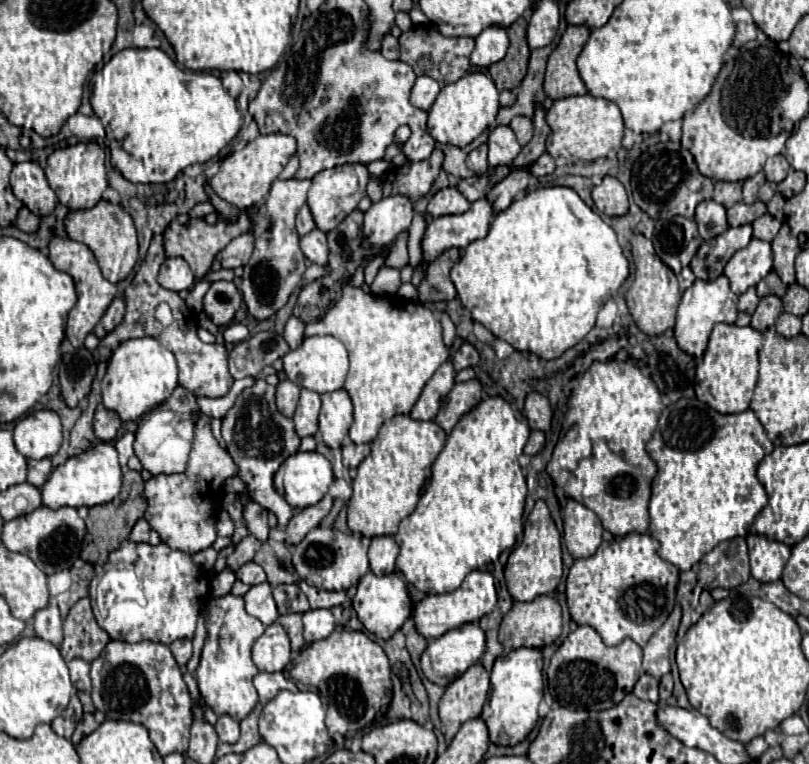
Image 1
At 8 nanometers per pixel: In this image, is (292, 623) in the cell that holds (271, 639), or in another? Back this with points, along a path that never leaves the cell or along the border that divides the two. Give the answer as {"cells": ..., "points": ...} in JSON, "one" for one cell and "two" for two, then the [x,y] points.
{"cells":"two","points":[[276,623],[280,624],[288,633],[291,642],[291,653],[293,655]]}

